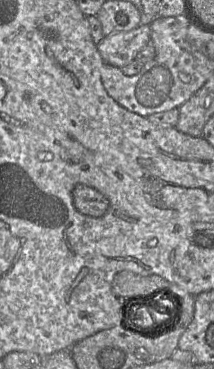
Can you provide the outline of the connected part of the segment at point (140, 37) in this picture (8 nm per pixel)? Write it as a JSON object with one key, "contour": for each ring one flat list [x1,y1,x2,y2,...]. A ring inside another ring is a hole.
{"contour":[[141,24,127,32,106,36,97,44,104,63,123,67,132,62,138,51,150,43,150,24]]}

